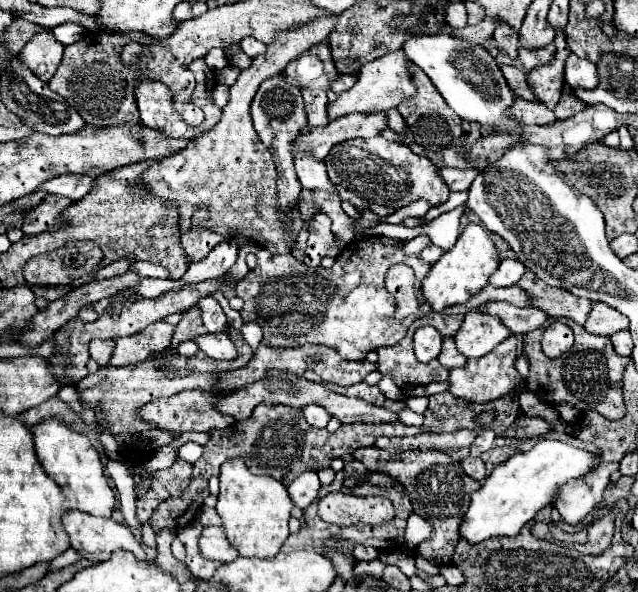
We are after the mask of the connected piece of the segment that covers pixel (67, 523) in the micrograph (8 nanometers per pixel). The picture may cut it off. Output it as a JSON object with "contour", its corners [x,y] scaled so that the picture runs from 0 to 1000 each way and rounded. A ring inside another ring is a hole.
{"contour":[[[107,861],[97,868],[97,889],[100,889],[103,902],[110,905],[110,922],[119,926],[122,932],[132,932],[135,946],[163,949],[166,943],[172,943],[172,936],[179,929],[204,929],[213,936],[213,943],[229,943],[219,916],[210,909],[207,895],[201,889],[185,885],[176,875],[154,875],[138,865],[129,865],[129,861]]]}

